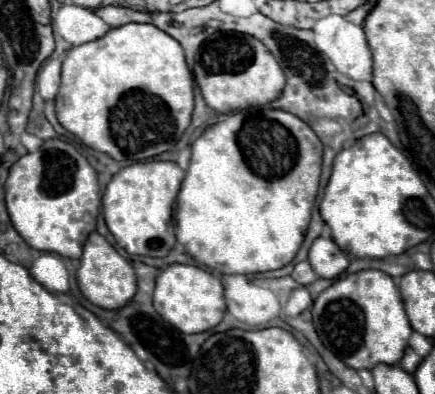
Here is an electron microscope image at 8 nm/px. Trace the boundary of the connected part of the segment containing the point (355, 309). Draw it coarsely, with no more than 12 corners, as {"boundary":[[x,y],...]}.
{"boundary":[[381,270],[337,278],[313,304],[347,366],[399,364],[413,332]]}

